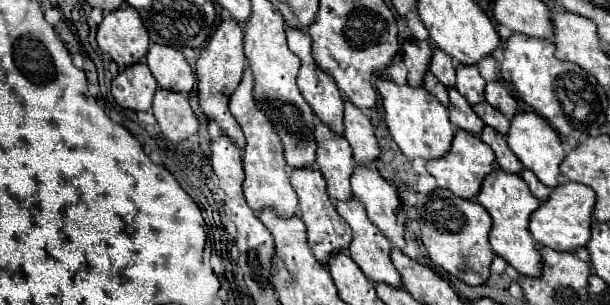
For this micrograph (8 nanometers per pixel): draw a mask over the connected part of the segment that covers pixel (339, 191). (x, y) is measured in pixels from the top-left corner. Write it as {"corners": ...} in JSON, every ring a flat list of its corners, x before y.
{"corners":[[317,121,313,129,317,143,317,167,327,181,327,191,333,199,349,199,349,177,353,173,351,147,343,135,337,135,327,123]]}

